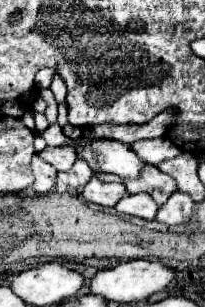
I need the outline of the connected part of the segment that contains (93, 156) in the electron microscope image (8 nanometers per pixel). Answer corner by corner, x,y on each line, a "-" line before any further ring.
97,141
89,147
79,147
79,145
73,147
77,149
79,157
89,161
91,169
115,173
119,177
137,177
141,167
145,165
131,151
131,147
121,141

